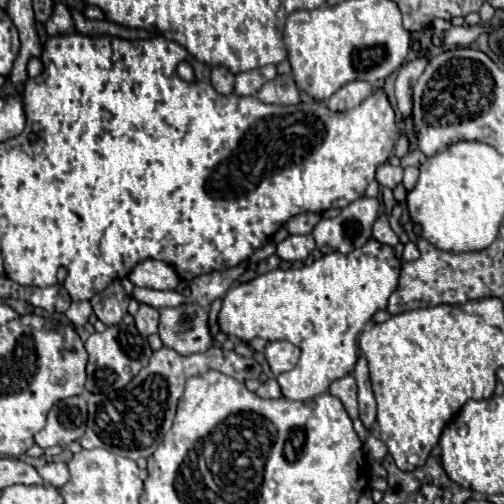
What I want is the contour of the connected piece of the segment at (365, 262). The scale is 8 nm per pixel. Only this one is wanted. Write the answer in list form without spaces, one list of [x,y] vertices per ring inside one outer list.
[[[370,239],[364,247],[354,249],[346,255],[330,253],[314,261],[312,265],[304,265],[300,269],[274,269],[264,275],[254,277],[252,281],[234,285],[228,295],[222,299],[222,309],[218,313],[220,331],[228,337],[236,337],[244,343],[252,341],[254,337],[266,341],[288,339],[290,343],[300,347],[298,367],[278,375],[278,385],[282,395],[292,401],[310,401],[328,391],[330,383],[348,375],[354,369],[358,359],[356,355],[356,335],[364,329],[370,317],[378,309],[386,309],[390,293],[398,287],[398,273],[400,261],[394,257],[394,249],[390,245],[380,245],[378,241]]]

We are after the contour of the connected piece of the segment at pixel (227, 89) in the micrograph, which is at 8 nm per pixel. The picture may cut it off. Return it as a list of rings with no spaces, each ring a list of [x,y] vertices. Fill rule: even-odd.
[[[216,67],[212,69],[212,85],[218,93],[230,95],[234,91],[234,75],[224,67]]]

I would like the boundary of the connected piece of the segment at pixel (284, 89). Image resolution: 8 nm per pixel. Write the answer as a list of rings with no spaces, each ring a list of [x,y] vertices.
[[[278,75],[276,79],[264,83],[258,91],[258,99],[272,105],[296,105],[300,103],[300,93],[292,75]]]

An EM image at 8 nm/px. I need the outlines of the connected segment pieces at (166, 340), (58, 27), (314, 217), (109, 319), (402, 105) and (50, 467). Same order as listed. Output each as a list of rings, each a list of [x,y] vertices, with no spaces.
[[[186,303],[172,309],[160,309],[160,331],[158,335],[150,335],[148,343],[156,351],[162,343],[180,355],[204,353],[212,345],[212,337],[208,333],[208,309]]]
[[[62,3],[54,5],[54,15],[46,23],[46,29],[48,33],[72,33],[72,19],[68,7],[64,7]]]
[[[300,213],[286,223],[286,229],[292,235],[308,235],[320,219],[322,219],[322,213]]]
[[[120,279],[120,281],[112,281],[112,285],[96,293],[96,297],[90,299],[96,317],[104,325],[118,325],[132,299],[132,289],[134,285],[128,279]]]
[[[418,55],[416,59],[408,61],[396,77],[396,99],[398,99],[398,109],[402,111],[402,115],[410,115],[412,109],[412,87],[416,85],[418,77],[424,73],[428,65],[428,57],[426,55]]]
[[[60,461],[46,463],[38,473],[40,473],[40,477],[44,479],[44,483],[48,483],[48,485],[52,485],[52,487],[58,487],[58,489],[70,479],[70,473],[68,473],[66,463],[60,463]]]

